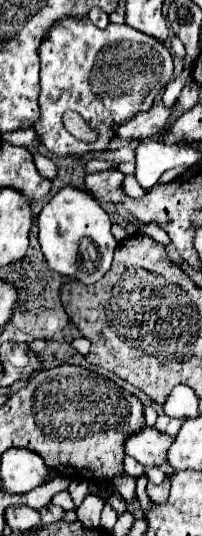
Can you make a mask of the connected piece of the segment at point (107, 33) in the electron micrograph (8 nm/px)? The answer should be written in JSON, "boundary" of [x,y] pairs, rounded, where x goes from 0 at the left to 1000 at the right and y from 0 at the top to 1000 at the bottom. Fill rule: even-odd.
{"boundary":[[[431,32],[421,35],[312,35],[302,43],[282,43],[282,50],[262,50],[243,65],[223,65],[193,88],[193,106],[203,106],[203,177],[193,177],[203,222],[183,226],[173,244],[183,252],[203,252],[213,271],[272,289],[351,289],[351,285],[401,289],[431,282],[530,278],[540,263],[569,256],[559,241],[599,229],[629,229],[678,211],[738,207],[787,170],[817,166],[817,159],[837,155],[856,140],[856,103],[817,88],[817,80],[619,43],[609,47],[540,43],[530,54],[480,54],[460,50],[460,43],[441,43]],[[332,203],[381,207],[450,237],[470,237],[490,244],[490,263],[401,267],[351,248],[332,248],[332,241],[302,229],[312,211]]]}

